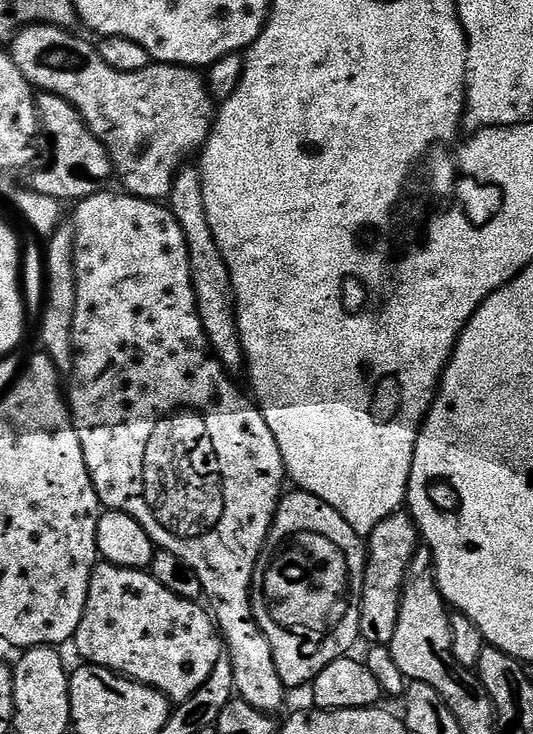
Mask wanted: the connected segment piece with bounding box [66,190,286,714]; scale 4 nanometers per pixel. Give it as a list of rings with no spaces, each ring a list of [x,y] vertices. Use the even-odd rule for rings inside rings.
[[[111,190],[99,192],[90,198],[79,201],[75,205],[75,208],[76,220],[74,219],[74,227],[76,229],[76,237],[74,238],[74,274],[76,275],[76,305],[74,306],[74,330],[72,331],[74,358],[72,359],[72,371],[70,373],[70,379],[72,381],[69,384],[67,381],[66,384],[66,399],[72,414],[72,425],[78,434],[78,442],[82,442],[82,454],[86,458],[86,470],[90,470],[90,478],[94,482],[94,490],[98,494],[100,503],[105,509],[113,512],[121,512],[122,514],[130,514],[130,518],[134,518],[134,522],[138,522],[138,526],[142,526],[142,530],[146,530],[146,534],[150,534],[152,543],[156,545],[157,549],[169,552],[170,554],[178,554],[178,558],[182,558],[182,562],[186,562],[186,566],[190,566],[190,570],[194,570],[194,574],[198,574],[198,582],[202,582],[204,596],[207,599],[216,600],[213,604],[210,604],[210,612],[214,617],[214,623],[222,637],[222,644],[226,649],[226,659],[234,666],[235,695],[239,699],[245,700],[250,706],[254,706],[254,710],[265,714],[276,714],[276,711],[284,704],[286,689],[282,678],[278,678],[278,670],[274,666],[270,642],[266,642],[262,630],[256,625],[256,620],[252,616],[252,601],[250,597],[252,595],[252,574],[256,571],[256,559],[260,557],[260,552],[264,549],[264,544],[268,540],[268,532],[272,528],[272,519],[276,516],[276,508],[280,505],[280,497],[286,488],[286,473],[284,471],[284,463],[282,462],[282,450],[278,450],[278,442],[274,442],[274,434],[270,430],[270,426],[266,426],[266,418],[262,418],[260,409],[256,407],[253,397],[245,389],[244,393],[232,381],[235,379],[220,365],[218,358],[212,352],[211,346],[208,345],[208,339],[202,330],[202,322],[198,318],[198,310],[196,309],[194,286],[190,278],[190,258],[186,250],[186,238],[182,234],[182,226],[178,226],[178,218],[174,218],[172,209],[163,203],[154,200],[141,200],[138,196],[125,194],[120,190],[117,190],[117,192],[111,192]]]

